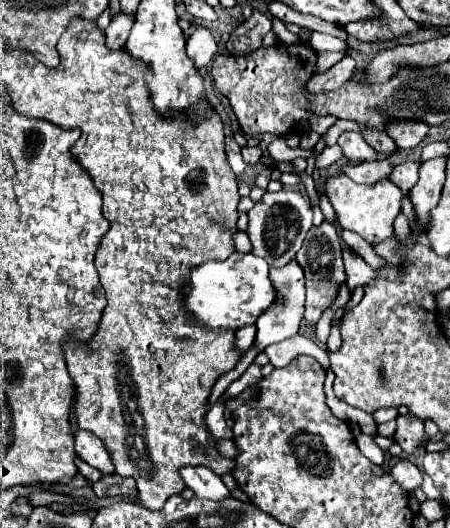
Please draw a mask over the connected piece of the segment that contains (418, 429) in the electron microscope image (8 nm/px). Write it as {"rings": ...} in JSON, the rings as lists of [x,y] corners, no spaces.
{"rings":[[[411,413],[407,417],[397,417],[397,431],[395,431],[395,441],[401,443],[407,455],[411,455],[425,439],[425,429],[423,421],[417,421]]]}

